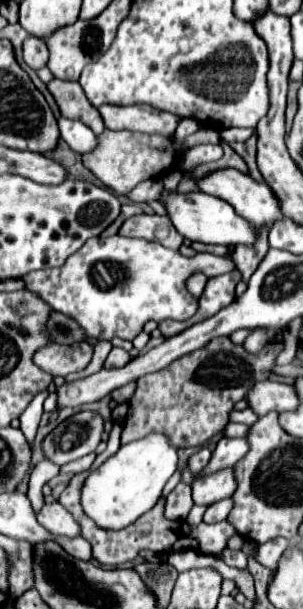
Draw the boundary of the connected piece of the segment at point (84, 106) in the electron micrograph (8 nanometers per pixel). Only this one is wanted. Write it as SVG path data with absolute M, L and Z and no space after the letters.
M51 79L47 83L47 89L51 91L51 95L55 97L61 115L67 119L79 119L85 125L91 127L91 131L95 131L97 135L105 129L103 119L99 115L99 111L85 99L85 93L81 89L79 83L75 81L61 81L61 79Z

